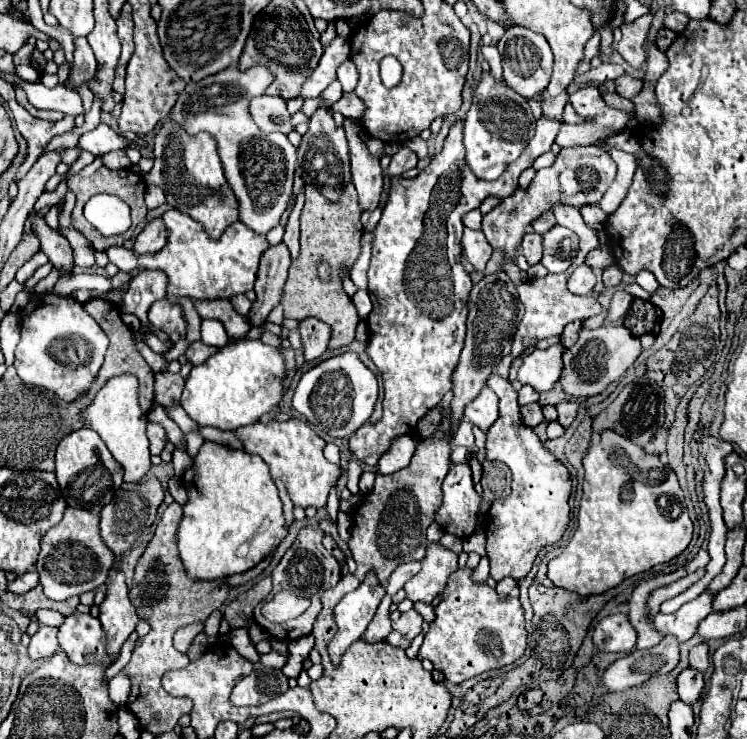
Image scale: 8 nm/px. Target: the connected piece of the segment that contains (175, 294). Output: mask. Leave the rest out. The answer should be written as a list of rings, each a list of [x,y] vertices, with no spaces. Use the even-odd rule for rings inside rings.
[[[167,210],[163,216],[165,228],[169,232],[167,244],[163,250],[151,256],[135,258],[131,250],[123,246],[113,246],[107,250],[109,262],[113,262],[119,270],[129,272],[133,268],[147,268],[147,270],[163,270],[169,278],[167,286],[167,300],[177,304],[179,296],[187,298],[231,298],[235,294],[243,294],[247,290],[253,290],[255,274],[259,266],[259,258],[269,246],[263,234],[253,232],[243,222],[231,224],[219,240],[211,240],[201,224],[197,224],[193,218],[185,216],[179,210]]]

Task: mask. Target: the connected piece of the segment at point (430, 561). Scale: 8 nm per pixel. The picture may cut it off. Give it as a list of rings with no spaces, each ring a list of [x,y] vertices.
[[[431,542],[427,546],[423,566],[407,584],[407,598],[413,602],[431,602],[447,586],[449,576],[457,570],[457,554],[441,546],[441,542]]]

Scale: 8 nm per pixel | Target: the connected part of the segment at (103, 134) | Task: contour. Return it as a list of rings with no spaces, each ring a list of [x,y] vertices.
[[[101,122],[95,130],[81,134],[79,138],[79,146],[89,150],[95,156],[103,156],[121,148],[127,148],[129,140],[125,140],[123,136],[119,136],[117,132],[113,132],[105,122]]]

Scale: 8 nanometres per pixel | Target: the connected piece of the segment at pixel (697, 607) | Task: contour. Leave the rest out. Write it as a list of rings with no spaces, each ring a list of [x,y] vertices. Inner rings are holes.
[[[703,592],[701,596],[697,596],[695,600],[683,604],[677,612],[673,614],[657,614],[653,618],[653,626],[657,628],[657,632],[661,632],[663,636],[675,636],[677,642],[687,642],[695,630],[697,624],[711,614],[711,600],[713,594]]]

